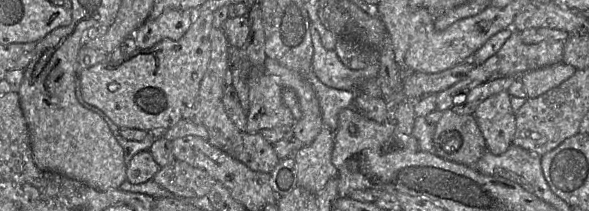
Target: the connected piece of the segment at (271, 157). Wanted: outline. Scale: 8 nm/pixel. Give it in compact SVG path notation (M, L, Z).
M213 27L210 32L211 58L200 82L194 101L184 110L182 118L205 126L208 131L207 141L242 162L253 171L270 173L279 162L273 144L267 142L260 132L248 133L239 130L226 114L222 102L224 79L229 69L230 45L221 28Z

